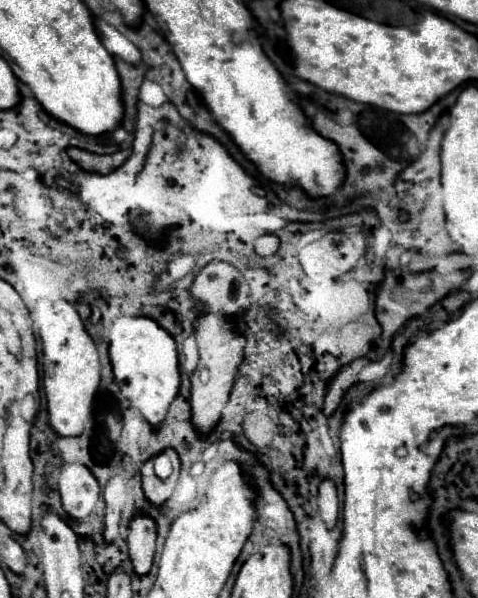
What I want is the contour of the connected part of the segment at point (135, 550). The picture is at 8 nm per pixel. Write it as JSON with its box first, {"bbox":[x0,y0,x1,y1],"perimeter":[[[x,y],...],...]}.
{"bbox":[129,516,155,576],"perimeter":[[[137,516],[131,522],[129,532],[129,554],[133,562],[133,570],[139,576],[145,576],[153,566],[153,554],[155,554],[155,522],[147,516]]]}

